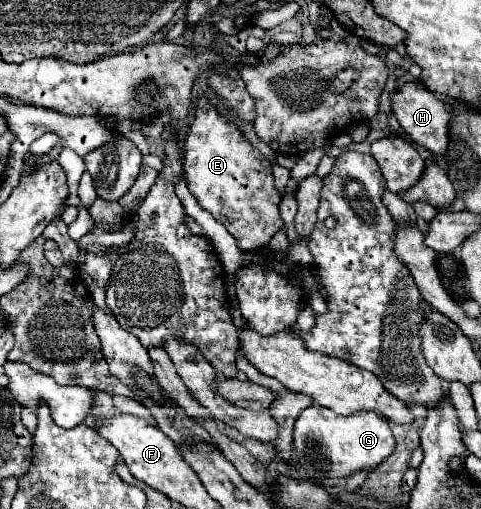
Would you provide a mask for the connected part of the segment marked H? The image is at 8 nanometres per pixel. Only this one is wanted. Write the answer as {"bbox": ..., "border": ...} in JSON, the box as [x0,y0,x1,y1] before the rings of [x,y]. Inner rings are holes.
{"bbox":[391,84,451,156],"border":[[[405,84],[399,92],[391,94],[391,106],[393,112],[401,124],[401,128],[411,136],[411,140],[423,148],[427,148],[435,156],[445,156],[445,150],[449,146],[449,114],[451,106],[439,100],[433,92],[425,90],[417,84]]]}

